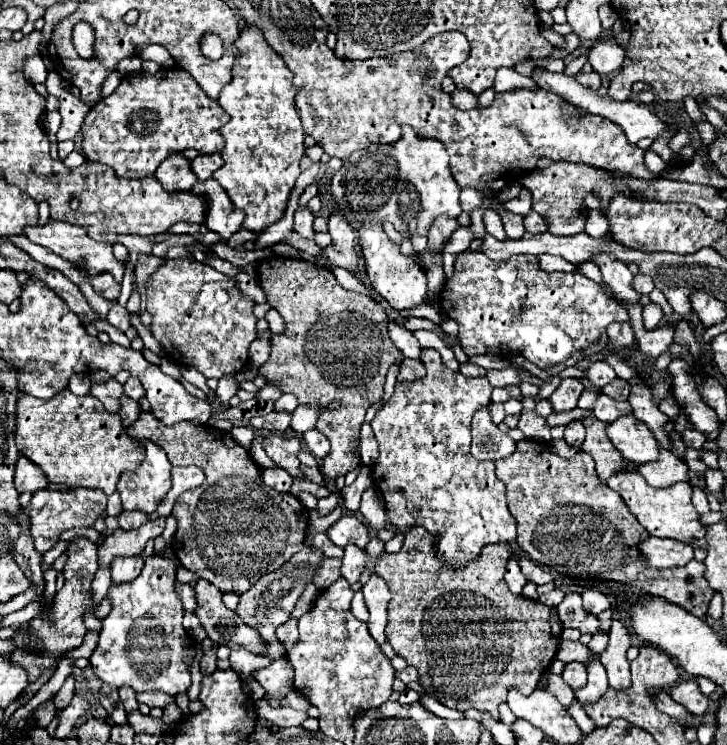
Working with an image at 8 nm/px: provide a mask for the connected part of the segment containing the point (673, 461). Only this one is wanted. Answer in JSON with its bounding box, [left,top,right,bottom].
[637,449,689,487]

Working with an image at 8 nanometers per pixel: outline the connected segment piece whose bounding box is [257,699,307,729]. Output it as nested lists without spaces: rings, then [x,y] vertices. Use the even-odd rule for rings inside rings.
[[[265,699],[257,701],[257,713],[259,713],[259,717],[269,719],[277,729],[301,725],[301,721],[307,717],[307,713],[301,713],[301,711],[295,711],[295,709],[287,709],[287,707],[273,709],[273,707],[269,707],[269,703]]]

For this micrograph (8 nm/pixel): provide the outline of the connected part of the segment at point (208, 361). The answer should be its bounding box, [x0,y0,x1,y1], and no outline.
[145,257,257,377]

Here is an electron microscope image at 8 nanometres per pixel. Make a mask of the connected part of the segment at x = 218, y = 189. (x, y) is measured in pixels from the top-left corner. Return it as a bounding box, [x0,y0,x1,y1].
[193,179,243,239]

